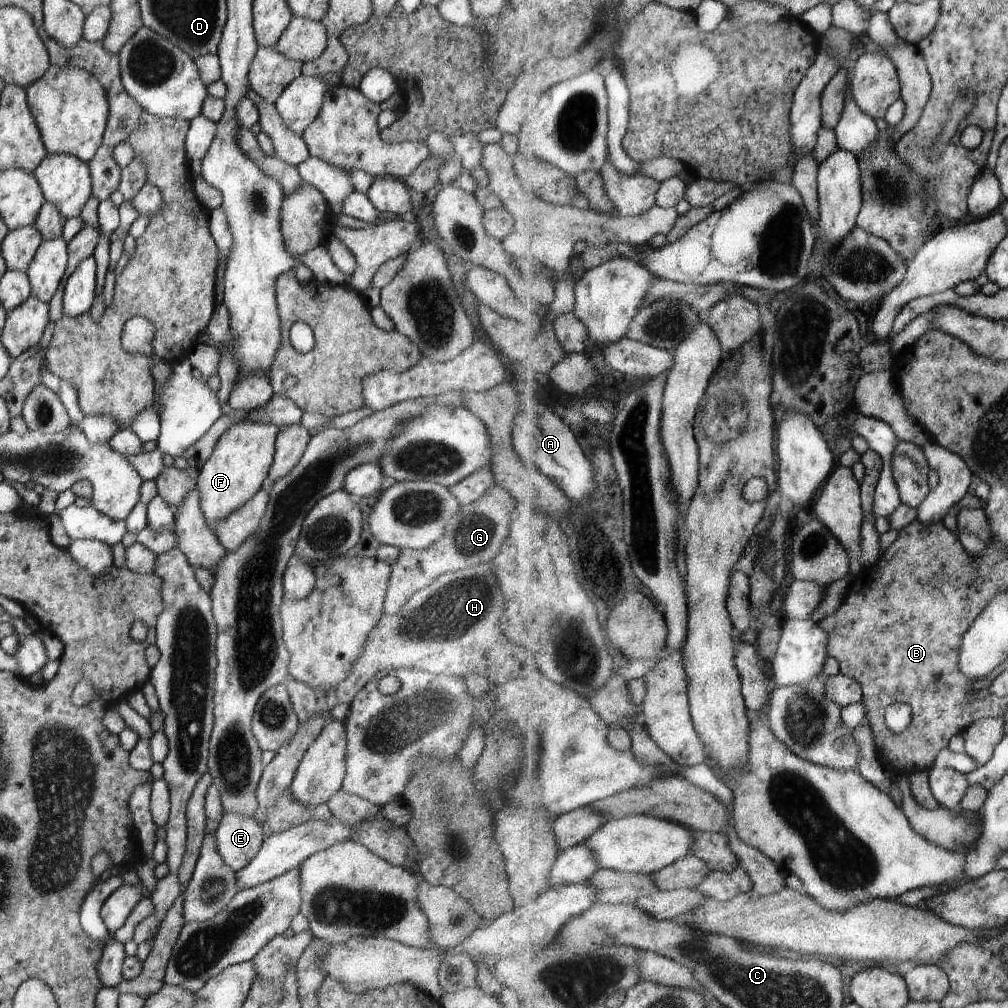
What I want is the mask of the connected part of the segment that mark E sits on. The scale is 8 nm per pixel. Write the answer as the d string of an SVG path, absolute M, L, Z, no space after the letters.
M229 812L223 815L214 834L220 858L235 873L244 870L262 848L265 838L257 818L258 815L246 818L238 812Z

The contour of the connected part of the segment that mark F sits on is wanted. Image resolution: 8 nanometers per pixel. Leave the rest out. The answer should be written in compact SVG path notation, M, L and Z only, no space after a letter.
M238 422L226 430L204 466L197 476L200 508L208 528L214 531L214 526L228 518L234 510L242 508L260 488L268 476L275 453L275 440L278 428L262 422Z

